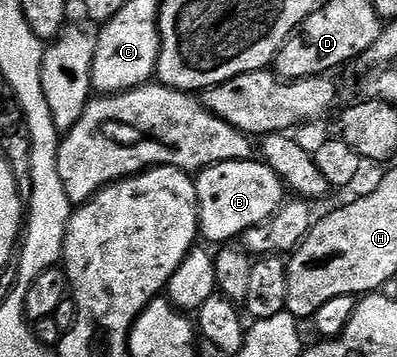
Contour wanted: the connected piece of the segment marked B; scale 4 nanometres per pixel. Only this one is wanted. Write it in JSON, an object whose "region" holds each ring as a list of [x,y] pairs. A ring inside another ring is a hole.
{"region":[[[257,158],[232,160],[202,168],[196,173],[195,183],[199,236],[202,241],[210,240],[216,246],[228,245],[241,237],[248,228],[271,219],[287,196],[287,189],[275,170]]]}

